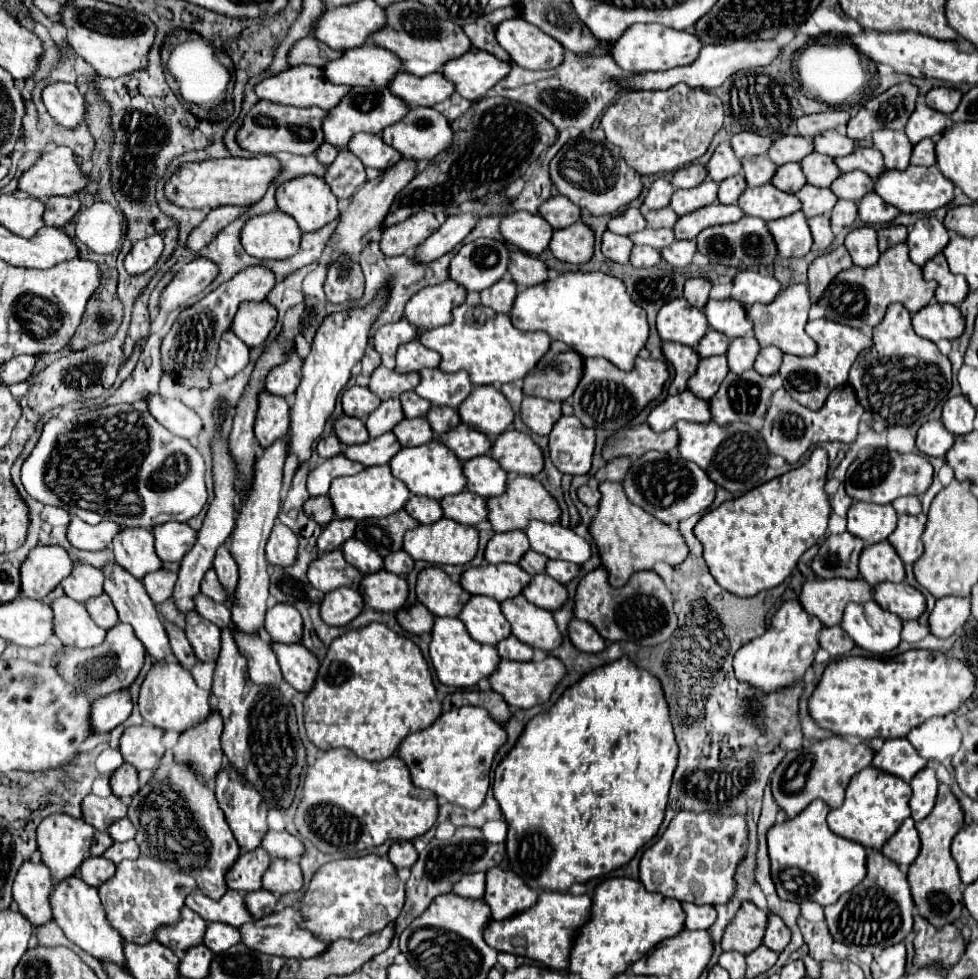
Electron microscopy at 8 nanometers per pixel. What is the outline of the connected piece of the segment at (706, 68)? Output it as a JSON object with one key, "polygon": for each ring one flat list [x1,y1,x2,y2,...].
{"polygon":[[735,40,731,44,713,44,713,46,703,46,699,58,691,66,683,68,671,68,667,72,647,72,647,74,637,74,631,80,627,80,627,90,667,90,679,82,691,86,691,88,705,88,713,90,721,86,731,74,739,70,749,70,757,66,769,66,781,52,781,46,775,40]]}

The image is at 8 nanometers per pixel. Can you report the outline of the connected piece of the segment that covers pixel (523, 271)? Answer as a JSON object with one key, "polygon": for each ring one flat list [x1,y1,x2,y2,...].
{"polygon":[[511,252,509,274,519,288,527,288,547,280,547,266,537,256,525,252]]}

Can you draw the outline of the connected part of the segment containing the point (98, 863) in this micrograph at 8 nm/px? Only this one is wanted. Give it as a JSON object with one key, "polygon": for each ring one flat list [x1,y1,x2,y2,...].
{"polygon":[[91,856,81,864,81,880,93,888,109,880,113,874,115,874,115,864,107,862,103,856,101,858]]}

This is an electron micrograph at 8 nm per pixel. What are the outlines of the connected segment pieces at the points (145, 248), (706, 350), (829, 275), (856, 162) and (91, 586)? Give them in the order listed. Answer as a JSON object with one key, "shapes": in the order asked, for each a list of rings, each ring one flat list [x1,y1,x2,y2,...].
{"shapes":[[[151,236,147,240,139,240,135,248,127,254,125,258,125,270,133,276,145,274,155,266,155,262,163,254,163,238,161,236]],[[709,328,707,336,703,336,703,340,697,346,697,352,701,358,709,358,709,356,717,356,717,354,725,354,729,348,729,340,725,334]],[[845,246,835,248,829,254,823,254,819,258,813,260,813,264,809,266,809,294,811,294,811,302,819,302,823,292,827,290,827,286,833,282,833,278,841,272,851,268,851,256,847,252]],[[857,148,853,152,853,156,845,156,845,158,837,158,835,160,841,168,841,172,853,172,853,170,863,170,865,174,869,174,871,178,879,178,885,172,885,164,883,164,883,154,875,148]],[[75,564,71,576,67,576,61,586,69,598,85,604,89,598,103,594,103,580,105,576,99,568,93,568,89,564]]]}

